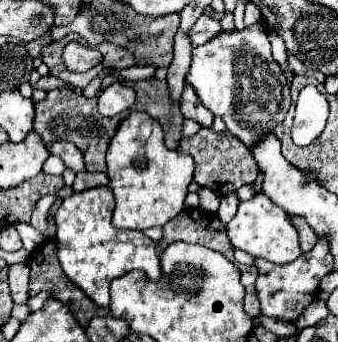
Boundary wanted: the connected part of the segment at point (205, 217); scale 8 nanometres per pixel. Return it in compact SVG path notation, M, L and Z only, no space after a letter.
M201 208L197 210L183 210L175 220L169 220L163 226L163 238L157 242L161 250L165 250L171 242L183 240L183 242L203 244L211 250L223 252L233 260L233 246L229 244L226 234L226 225L219 220L217 214L205 212Z

